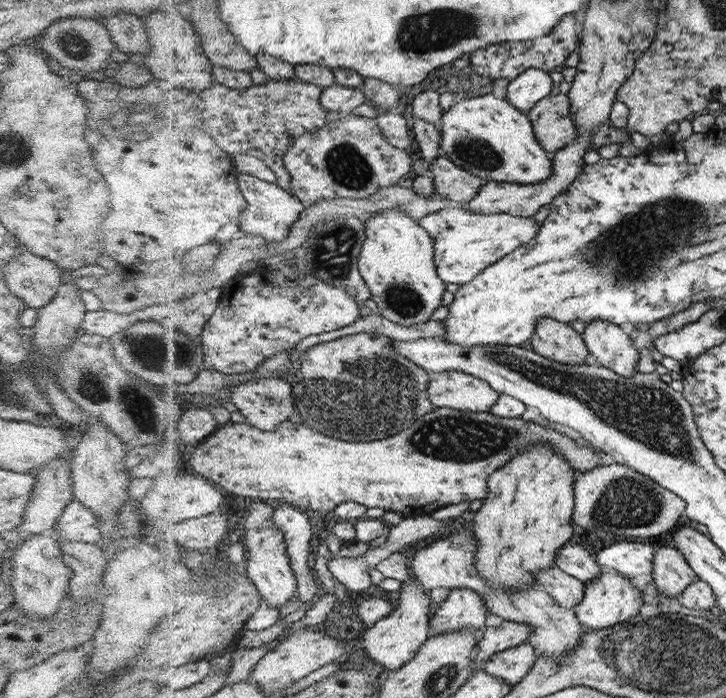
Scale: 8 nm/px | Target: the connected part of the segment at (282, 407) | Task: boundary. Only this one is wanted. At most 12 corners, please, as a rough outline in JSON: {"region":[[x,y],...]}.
{"region":[[262,377],[233,388],[246,422],[276,432],[298,412],[294,381]]}

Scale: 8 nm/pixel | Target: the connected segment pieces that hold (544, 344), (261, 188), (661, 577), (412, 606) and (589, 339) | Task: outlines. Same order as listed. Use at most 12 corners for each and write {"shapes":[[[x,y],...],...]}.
{"shapes":[[[542,317],[526,346],[554,362],[588,360],[570,324]],[[250,174],[238,184],[250,204],[248,236],[288,238],[307,209],[296,195]],[[676,547],[655,549],[653,577],[662,597],[699,579]],[[412,573],[364,650],[390,675],[428,638],[430,598]],[[617,324],[583,332],[594,362],[632,377],[639,351]]]}

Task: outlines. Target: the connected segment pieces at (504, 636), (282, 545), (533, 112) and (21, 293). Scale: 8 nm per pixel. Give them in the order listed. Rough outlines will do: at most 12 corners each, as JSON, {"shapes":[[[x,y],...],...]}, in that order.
{"shapes":[[[503,621],[485,627],[472,662],[473,674],[488,658],[522,645],[532,625]],[[251,501],[242,522],[248,574],[281,609],[299,578],[277,505]],[[567,94],[527,113],[537,141],[554,155],[579,137]],[[22,244],[6,263],[10,291],[27,308],[50,303],[60,267]]]}

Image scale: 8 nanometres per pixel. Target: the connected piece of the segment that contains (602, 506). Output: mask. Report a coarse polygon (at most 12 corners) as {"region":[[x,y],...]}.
{"region":[[620,463],[578,473],[574,524],[620,538],[678,528],[680,495]]}

